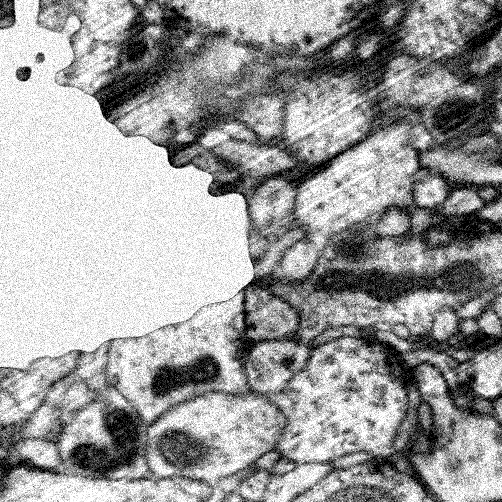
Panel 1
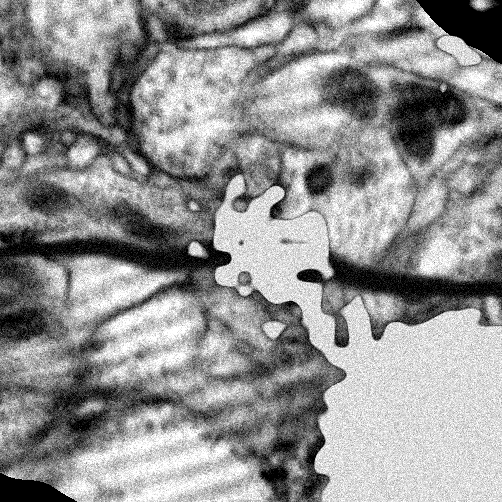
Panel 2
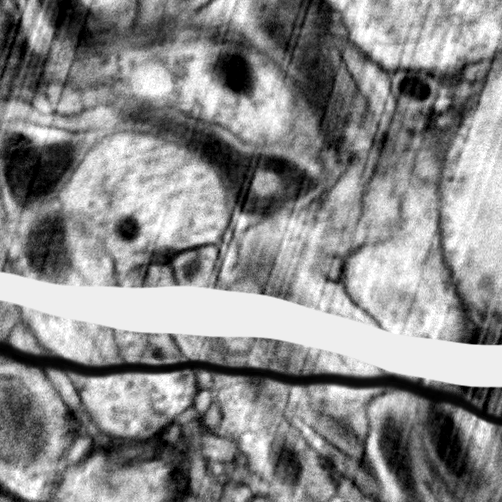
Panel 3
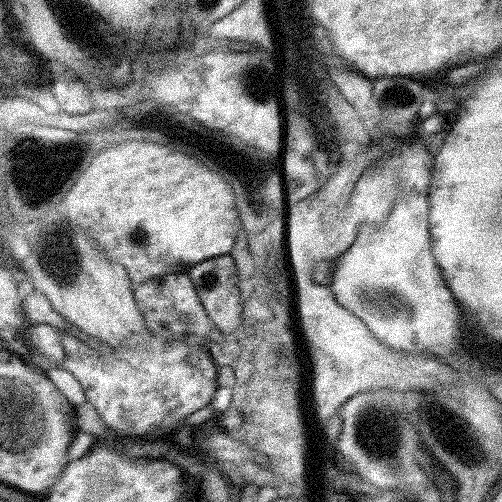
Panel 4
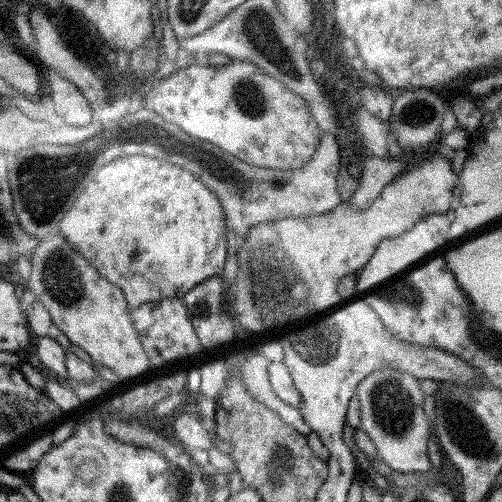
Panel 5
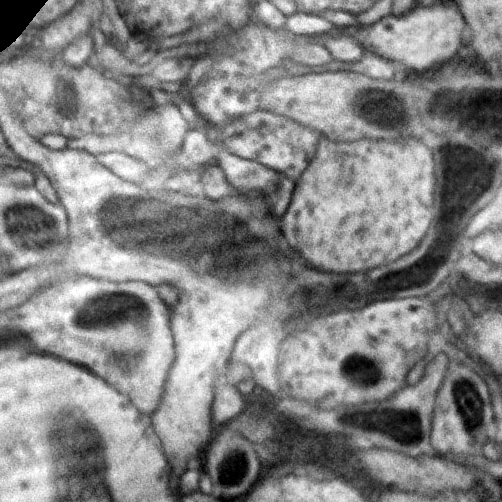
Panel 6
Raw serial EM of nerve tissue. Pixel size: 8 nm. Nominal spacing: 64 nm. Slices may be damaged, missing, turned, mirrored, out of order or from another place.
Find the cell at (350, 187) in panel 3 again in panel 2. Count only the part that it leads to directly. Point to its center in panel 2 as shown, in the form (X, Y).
(247, 318)

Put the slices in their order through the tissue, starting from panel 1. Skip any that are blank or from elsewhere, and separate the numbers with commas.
1, 2, 3, 4, 5, 6

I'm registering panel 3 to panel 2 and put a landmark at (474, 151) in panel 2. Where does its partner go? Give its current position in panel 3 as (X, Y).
(38, 109)

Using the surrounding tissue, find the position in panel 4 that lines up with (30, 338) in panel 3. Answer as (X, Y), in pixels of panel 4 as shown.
(43, 305)

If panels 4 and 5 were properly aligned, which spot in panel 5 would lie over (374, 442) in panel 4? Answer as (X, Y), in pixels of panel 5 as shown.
(387, 424)

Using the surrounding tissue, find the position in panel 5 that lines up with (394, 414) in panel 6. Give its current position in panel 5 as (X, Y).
(257, 44)

